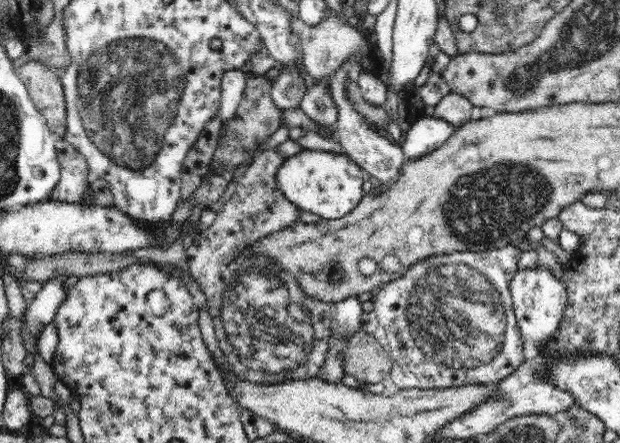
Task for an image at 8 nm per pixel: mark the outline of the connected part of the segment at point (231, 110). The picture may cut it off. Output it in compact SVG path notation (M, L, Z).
M228 69L222 75L221 103L219 113L222 125L226 126L237 113L238 104L244 95L246 73L241 69Z

